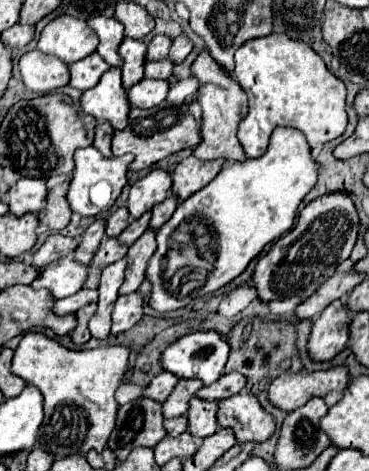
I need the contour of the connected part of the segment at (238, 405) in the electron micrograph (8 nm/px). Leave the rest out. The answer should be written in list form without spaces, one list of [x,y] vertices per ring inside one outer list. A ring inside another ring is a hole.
[[[240,392],[220,402],[218,422],[224,428],[232,428],[238,442],[268,440],[276,432],[276,420],[266,412],[260,400],[250,392]]]

